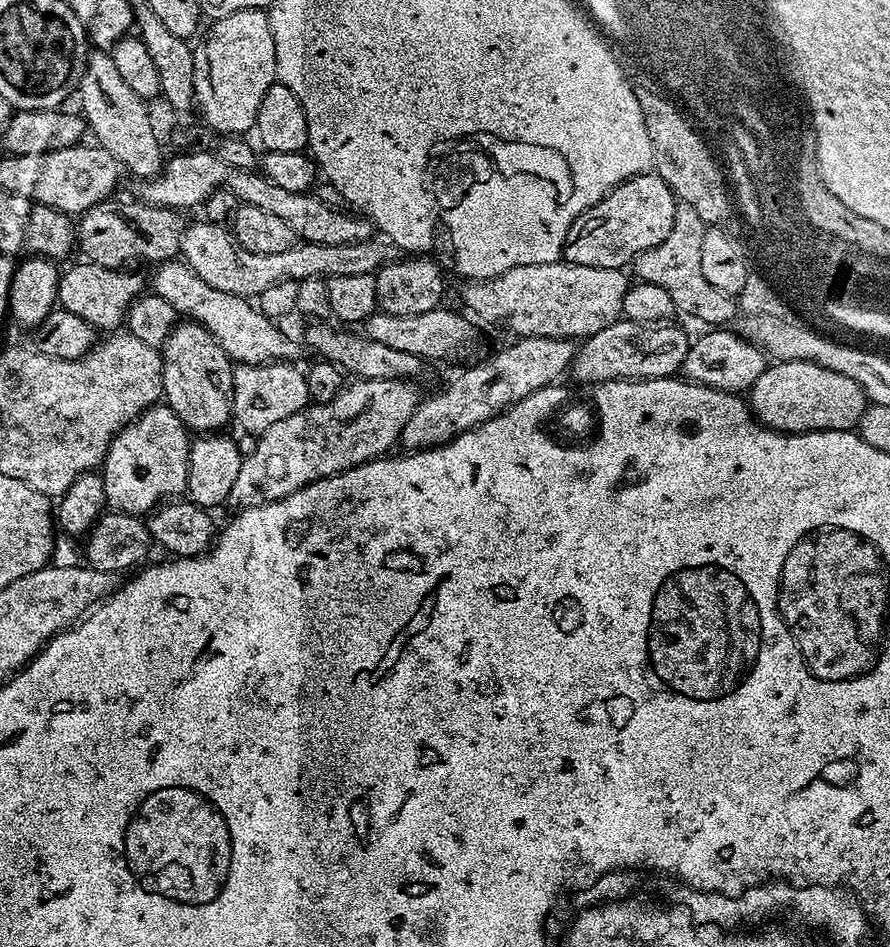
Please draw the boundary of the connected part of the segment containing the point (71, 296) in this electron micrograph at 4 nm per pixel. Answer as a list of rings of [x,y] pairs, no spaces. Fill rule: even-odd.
[[[79,262],[73,268],[64,268],[60,277],[59,307],[76,314],[97,330],[116,330],[125,323],[128,305],[145,291],[146,284],[128,270],[103,268],[91,262]]]

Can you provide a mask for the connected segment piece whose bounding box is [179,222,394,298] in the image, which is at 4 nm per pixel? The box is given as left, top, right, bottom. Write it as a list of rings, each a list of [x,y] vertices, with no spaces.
[[[216,222],[189,223],[180,238],[179,255],[185,264],[214,290],[226,290],[226,294],[238,294],[249,298],[259,297],[262,290],[283,280],[309,280],[330,276],[375,274],[385,267],[387,258],[394,252],[393,245],[379,239],[363,240],[353,244],[309,244],[297,242],[282,254],[254,254],[241,248],[227,227]]]

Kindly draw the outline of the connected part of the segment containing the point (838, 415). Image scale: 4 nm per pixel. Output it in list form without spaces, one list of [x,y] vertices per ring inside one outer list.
[[[813,360],[769,363],[750,389],[753,416],[775,432],[851,432],[859,425],[869,404],[862,386],[854,378],[846,378],[838,370],[826,370],[826,366],[818,366]]]

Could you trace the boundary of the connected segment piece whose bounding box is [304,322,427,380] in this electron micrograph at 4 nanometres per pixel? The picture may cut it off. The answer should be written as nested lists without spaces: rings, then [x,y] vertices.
[[[312,322],[307,326],[304,334],[307,344],[319,353],[321,359],[333,363],[345,373],[352,372],[353,377],[368,380],[418,380],[427,368],[426,362],[417,355],[391,349],[390,346],[385,346],[382,342],[374,342],[357,331],[332,328],[326,322]]]

